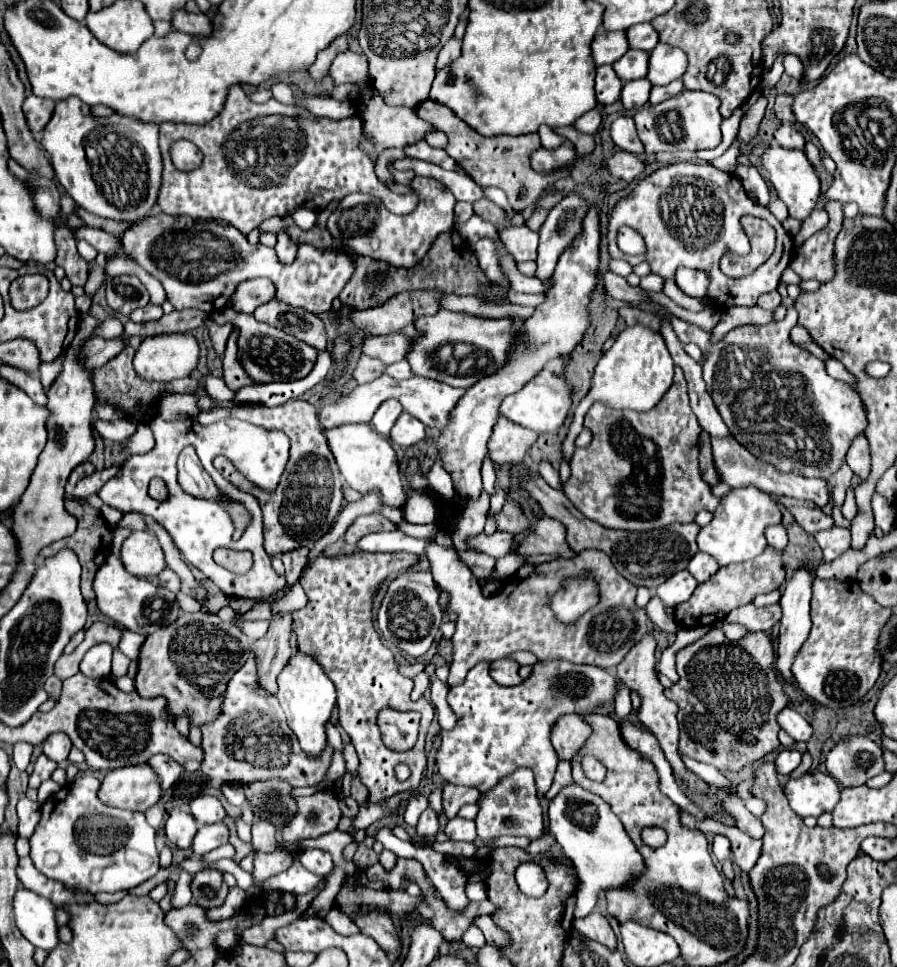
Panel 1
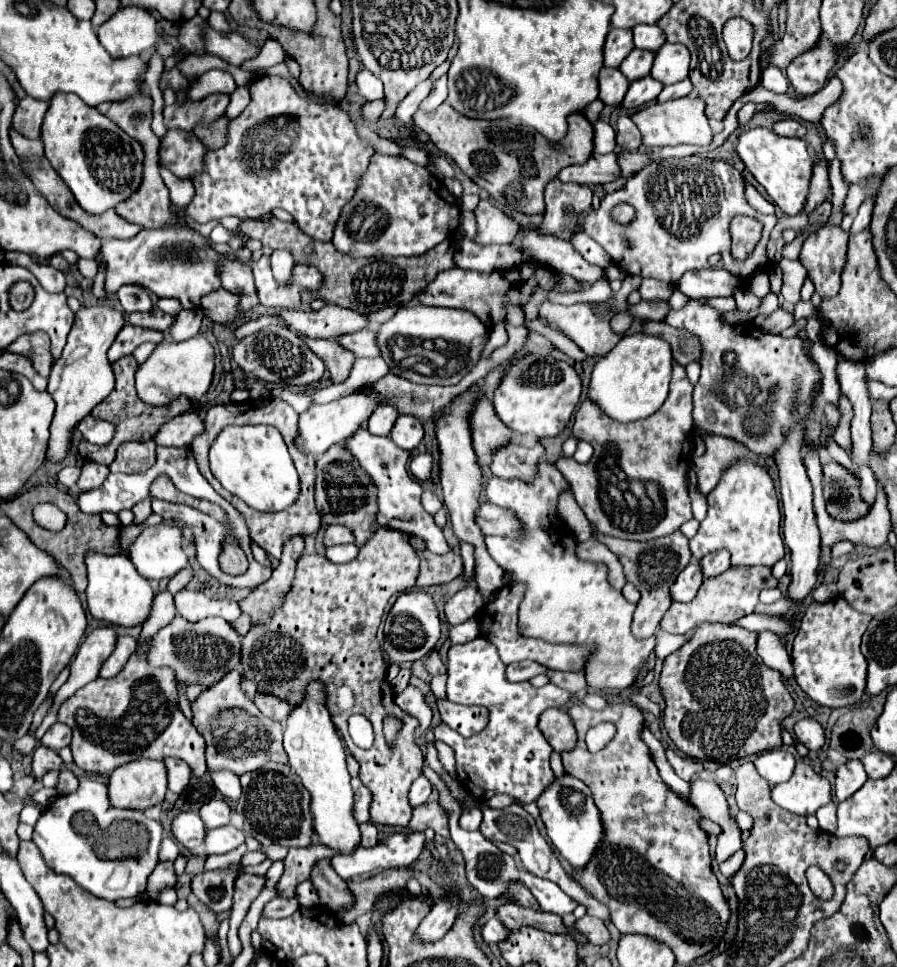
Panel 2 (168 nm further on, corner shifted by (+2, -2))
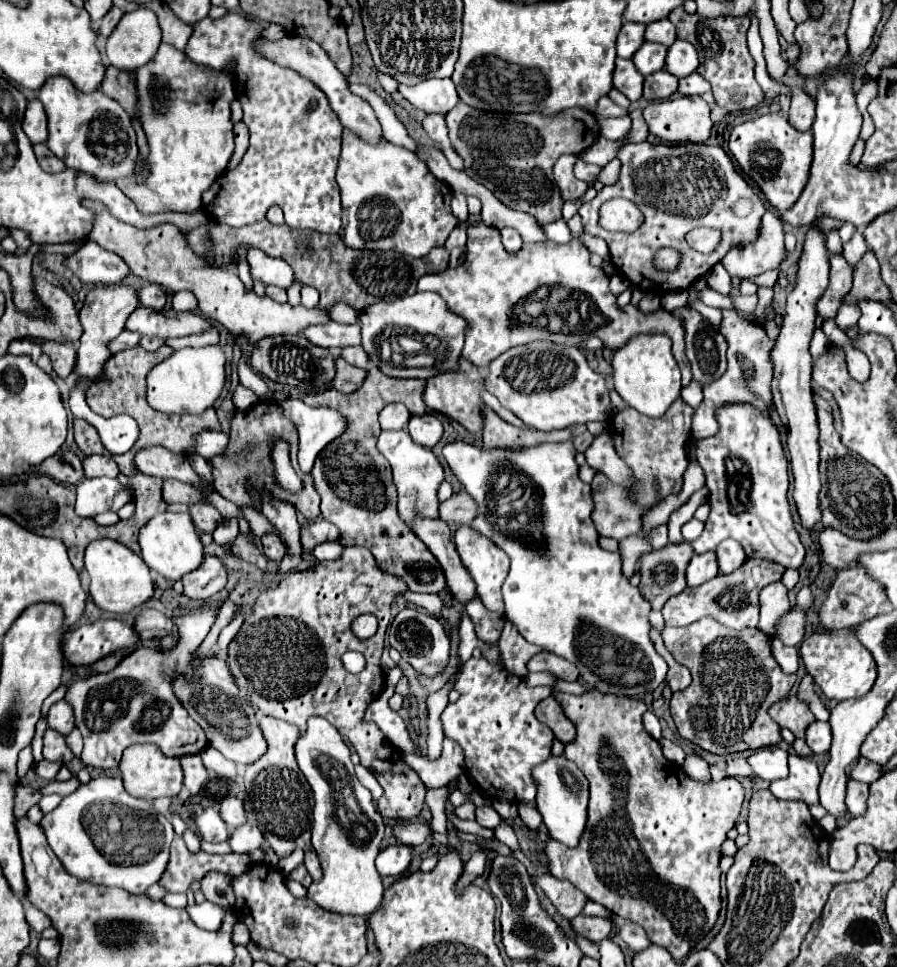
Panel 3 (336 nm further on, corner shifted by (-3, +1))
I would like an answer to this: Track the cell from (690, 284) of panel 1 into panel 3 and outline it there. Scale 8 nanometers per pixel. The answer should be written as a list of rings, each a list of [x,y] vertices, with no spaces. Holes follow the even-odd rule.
[[[767,211],[761,217],[761,229],[753,243],[731,247],[729,253],[721,259],[725,271],[733,277],[753,279],[769,269],[777,269],[785,259],[785,233],[783,223],[775,211]]]

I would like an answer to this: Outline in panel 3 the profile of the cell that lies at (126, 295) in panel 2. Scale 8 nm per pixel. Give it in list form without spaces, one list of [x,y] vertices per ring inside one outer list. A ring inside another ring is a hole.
[[[147,285],[139,289],[139,301],[155,311],[161,311],[167,303],[167,293],[161,289],[161,285]]]

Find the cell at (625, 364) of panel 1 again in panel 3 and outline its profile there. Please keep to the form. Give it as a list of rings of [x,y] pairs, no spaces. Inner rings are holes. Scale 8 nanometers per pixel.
[[[639,335],[613,355],[613,385],[617,393],[639,413],[661,417],[681,395],[681,371],[671,353],[667,335]]]

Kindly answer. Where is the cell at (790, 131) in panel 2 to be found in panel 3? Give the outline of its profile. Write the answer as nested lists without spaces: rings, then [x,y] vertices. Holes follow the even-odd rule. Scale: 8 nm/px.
[[[789,87],[789,93],[791,93],[791,109],[789,109],[791,125],[799,131],[811,129],[815,117],[815,99],[799,87]]]

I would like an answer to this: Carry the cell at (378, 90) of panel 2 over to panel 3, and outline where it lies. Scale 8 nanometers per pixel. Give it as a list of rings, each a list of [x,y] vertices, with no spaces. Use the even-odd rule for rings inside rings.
[[[427,79],[419,85],[399,85],[399,93],[423,113],[447,113],[459,103],[455,85],[451,79]]]

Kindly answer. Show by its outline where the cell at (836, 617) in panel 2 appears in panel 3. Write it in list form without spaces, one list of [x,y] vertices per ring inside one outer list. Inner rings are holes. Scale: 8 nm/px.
[[[851,627],[837,629],[837,631],[827,631],[827,629],[821,629],[821,631],[823,633],[813,633],[805,637],[799,647],[799,653],[807,667],[807,673],[821,687],[825,697],[835,701],[845,701],[845,699],[863,697],[865,693],[869,693],[877,679],[877,665],[871,653],[851,633]]]

